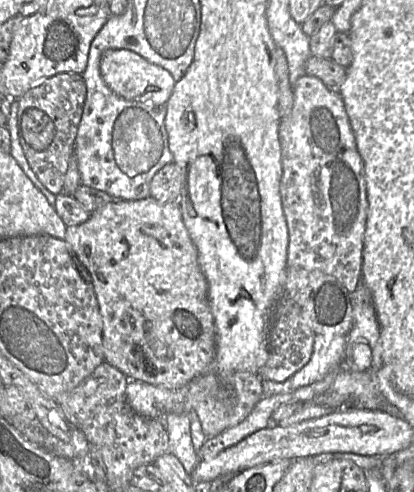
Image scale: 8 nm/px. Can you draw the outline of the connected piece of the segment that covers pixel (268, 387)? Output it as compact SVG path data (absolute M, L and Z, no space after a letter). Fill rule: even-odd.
M315 335L309 362L284 382L262 380L263 397L288 394L322 380L328 373L339 369L345 358L345 350L346 337Z

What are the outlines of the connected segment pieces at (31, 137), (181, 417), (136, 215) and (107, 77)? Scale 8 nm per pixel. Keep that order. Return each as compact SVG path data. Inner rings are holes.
M61 73L42 79L18 99L18 136L24 155L39 181L55 196L62 192L82 117L86 83L82 74Z
M169 413L163 419L168 434L169 452L182 464L188 475L194 471L200 459L193 448L188 413Z
M152 197L141 200L113 200L90 214L89 219L77 226L66 228L65 242L88 271L102 319L102 346L104 360L122 371L130 380L167 389L178 389L194 378L213 370L216 355L214 317L208 300L207 280L198 264L198 253L185 227L178 201L158 202Z
M125 49L106 50L101 56L100 73L106 85L119 97L155 106L167 104L176 83L171 74L162 67Z

